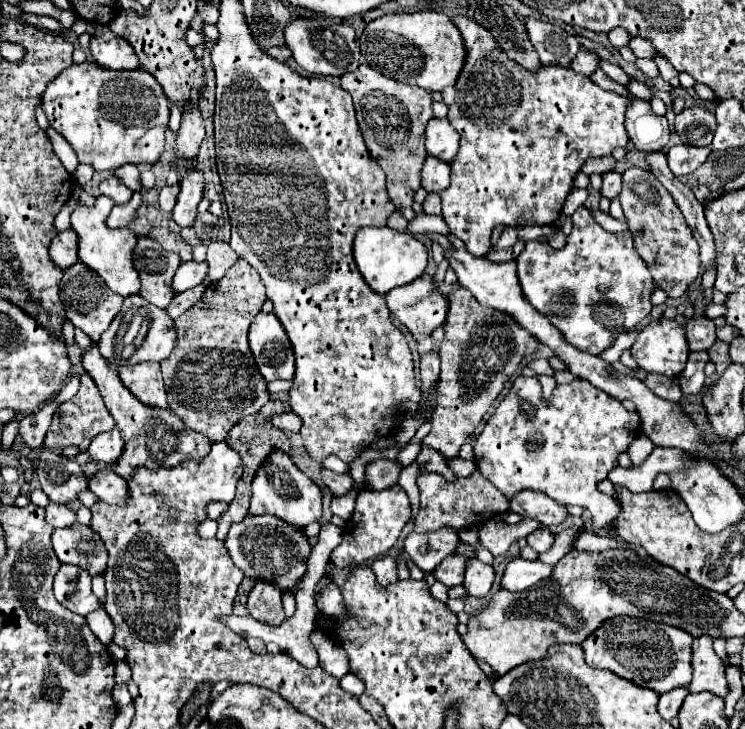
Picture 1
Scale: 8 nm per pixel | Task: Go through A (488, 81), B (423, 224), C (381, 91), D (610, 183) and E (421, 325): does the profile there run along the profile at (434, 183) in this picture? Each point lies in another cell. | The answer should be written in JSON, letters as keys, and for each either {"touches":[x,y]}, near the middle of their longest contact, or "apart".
{"A":{"touches":[449,179]},"B":"apart","C":{"touches":[421,172]},"D":"apart","E":"apart"}

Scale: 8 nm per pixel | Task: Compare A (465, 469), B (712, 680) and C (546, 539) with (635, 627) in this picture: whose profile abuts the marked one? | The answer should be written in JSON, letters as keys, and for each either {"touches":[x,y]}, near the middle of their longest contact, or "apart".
{"A":"apart","B":{"touches":[691,663]},"C":"apart"}

